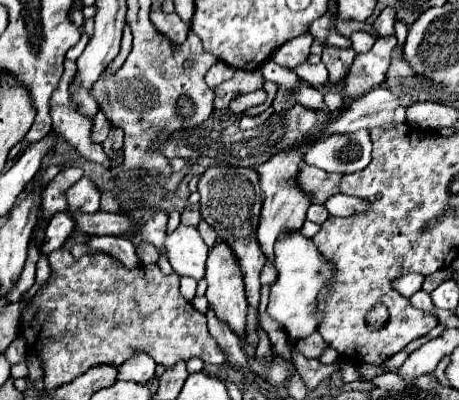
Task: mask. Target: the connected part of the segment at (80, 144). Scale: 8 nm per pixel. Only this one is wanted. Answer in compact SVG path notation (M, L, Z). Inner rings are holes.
M65 60L65 72L61 76L61 82L51 98L51 118L53 118L53 132L63 136L81 156L99 163L105 168L109 165L109 158L105 154L101 143L91 142L91 118L85 118L83 114L77 114L73 110L73 102L69 96L69 84L75 76L77 68L75 62Z

